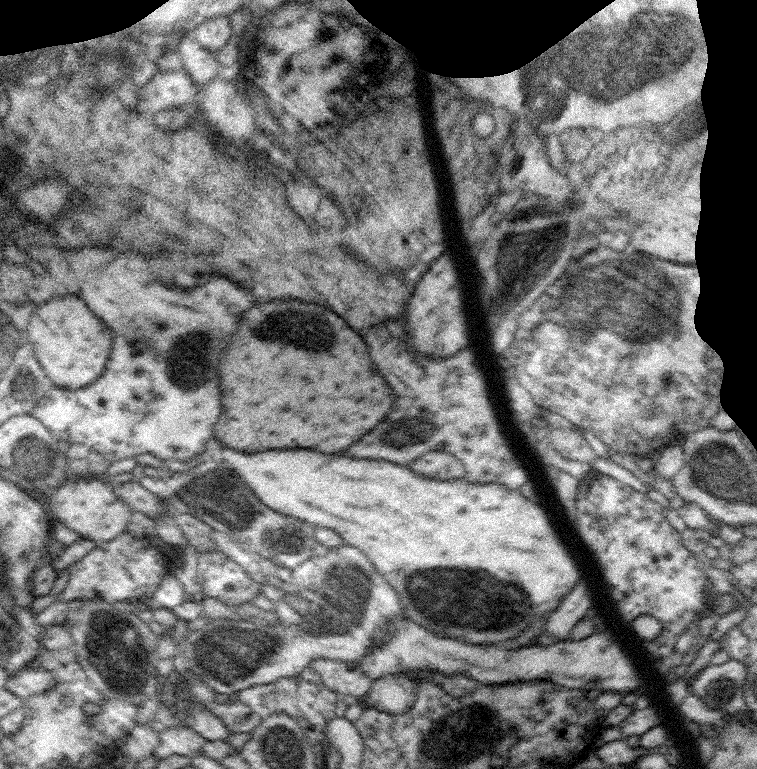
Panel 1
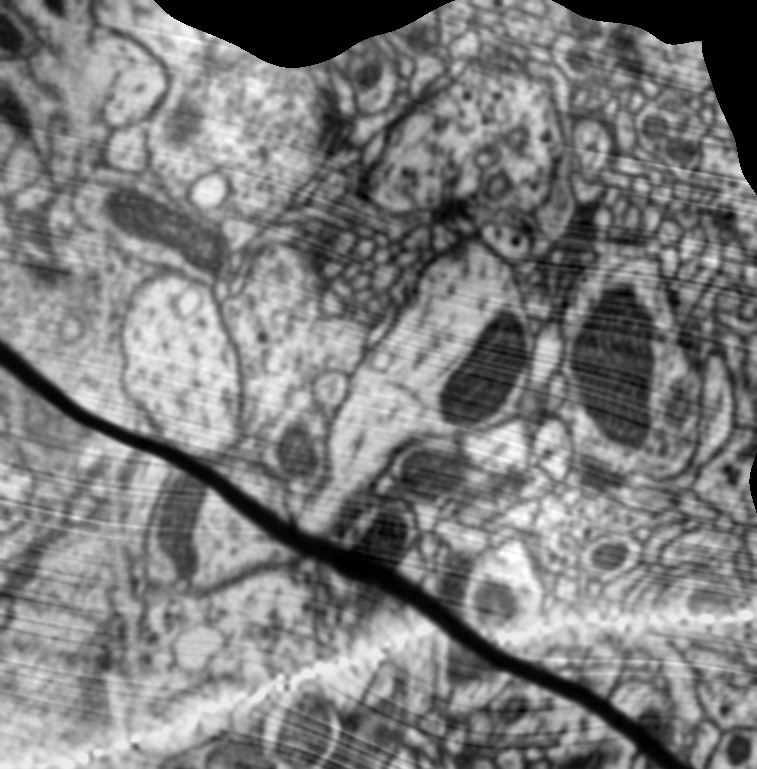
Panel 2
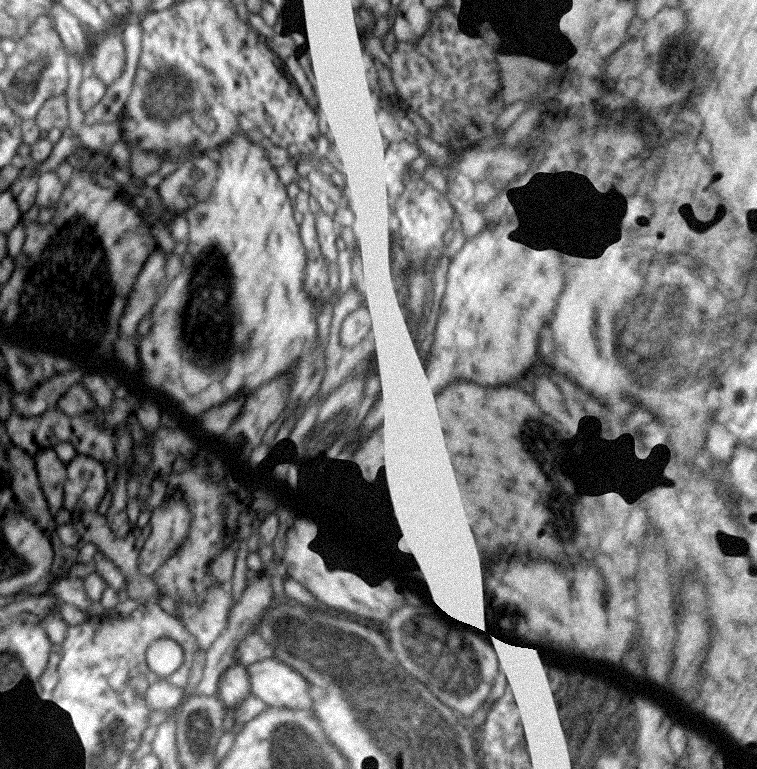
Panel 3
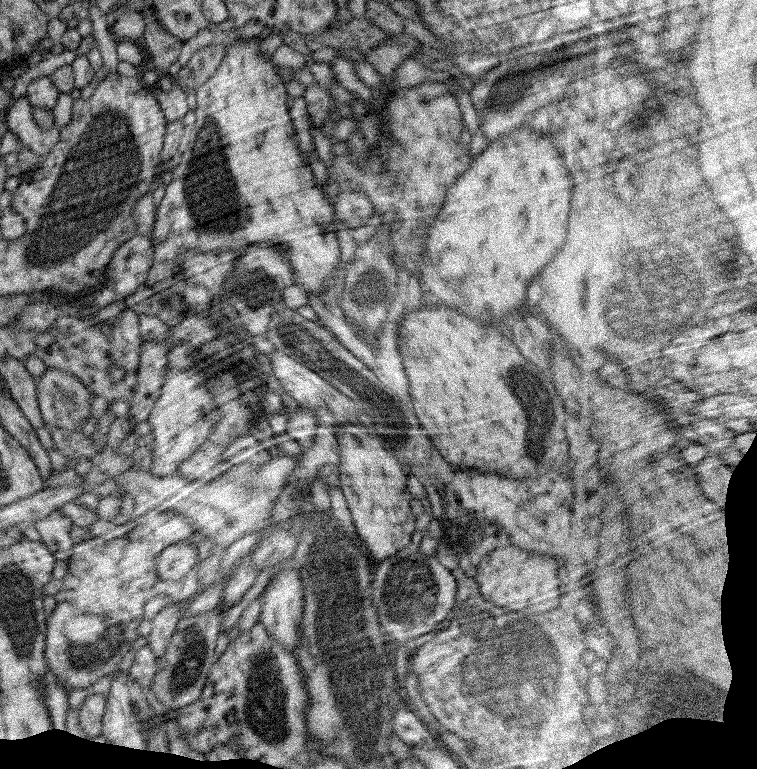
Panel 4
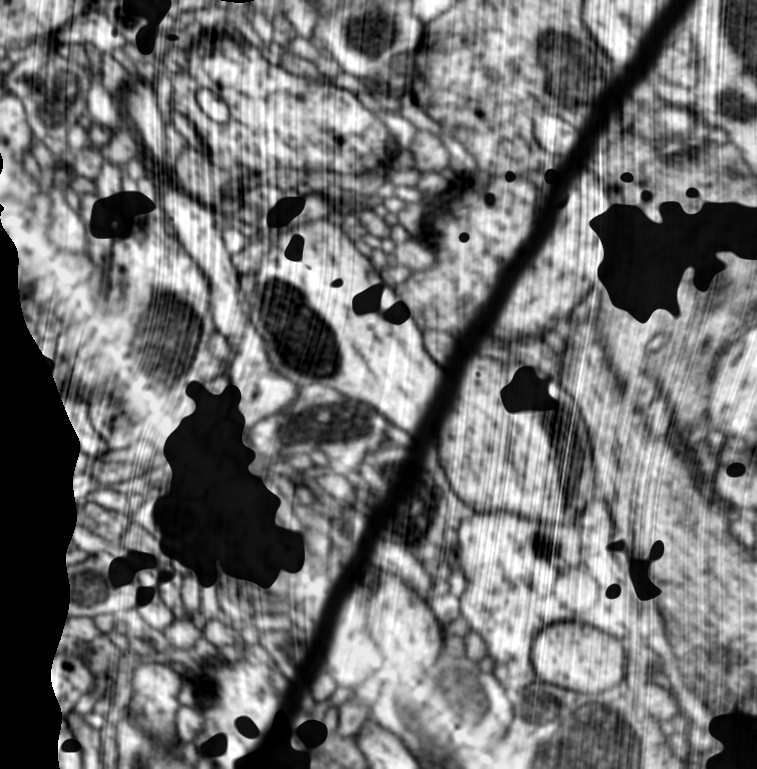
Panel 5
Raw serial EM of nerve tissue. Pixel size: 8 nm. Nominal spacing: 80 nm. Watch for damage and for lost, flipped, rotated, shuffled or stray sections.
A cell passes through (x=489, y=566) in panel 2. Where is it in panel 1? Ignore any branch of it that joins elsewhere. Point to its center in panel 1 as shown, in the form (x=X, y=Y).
(x=230, y=654)

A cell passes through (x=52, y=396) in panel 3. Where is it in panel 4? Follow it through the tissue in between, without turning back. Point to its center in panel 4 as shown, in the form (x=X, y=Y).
(x=1, y=311)

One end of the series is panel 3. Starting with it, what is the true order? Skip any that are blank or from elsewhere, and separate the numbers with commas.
3, 4, 2, 5, 1

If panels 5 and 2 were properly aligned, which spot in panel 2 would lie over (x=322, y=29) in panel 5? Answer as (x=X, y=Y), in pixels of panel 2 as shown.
(x=408, y=51)

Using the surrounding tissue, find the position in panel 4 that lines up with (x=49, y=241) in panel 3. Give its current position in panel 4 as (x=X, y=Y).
(x=94, y=121)

